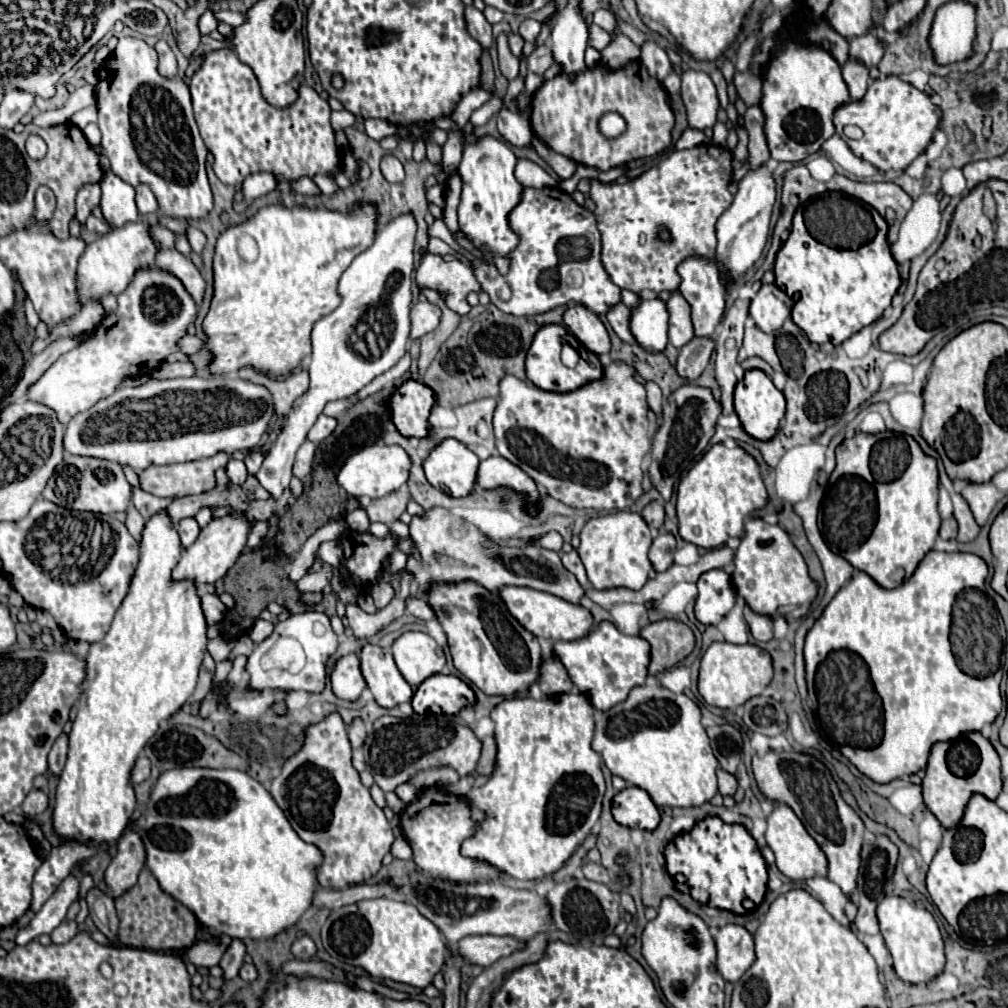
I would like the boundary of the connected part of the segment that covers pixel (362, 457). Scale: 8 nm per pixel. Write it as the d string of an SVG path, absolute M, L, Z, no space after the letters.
M366 446L344 462L342 470L338 472L338 484L354 498L382 498L408 482L410 466L412 462L400 446Z

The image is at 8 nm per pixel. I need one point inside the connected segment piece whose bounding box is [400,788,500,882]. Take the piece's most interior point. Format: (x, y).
(435, 825)

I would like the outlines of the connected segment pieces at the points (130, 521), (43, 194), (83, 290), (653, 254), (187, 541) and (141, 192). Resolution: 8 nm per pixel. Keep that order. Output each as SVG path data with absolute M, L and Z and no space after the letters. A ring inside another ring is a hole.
M130 506L128 510L128 518L126 518L126 528L128 532L134 536L136 542L142 542L142 530L144 530L144 520L138 514L138 510L134 506Z
M42 186L36 192L36 218L48 220L52 212L54 212L54 194L46 186Z
M144 220L128 222L126 226L116 228L88 244L78 262L78 294L82 294L82 304L86 304L90 298L104 298L106 294L118 296L120 292L124 292L138 270L154 266L156 254L160 250L160 242L152 238L150 224L146 224Z
M700 144L690 150L674 150L632 182L606 184L598 178L590 178L590 196L596 202L594 216L602 234L602 264L606 266L612 282L636 294L640 294L642 290L652 290L658 294L662 290L674 290L674 286L678 286L676 266L678 262L682 262L682 258L688 258L690 254L712 258L718 244L716 222L732 202L732 194L728 192L730 180L732 152L724 146L714 144ZM660 232L668 232L670 238L662 240Z
M184 518L182 522L178 522L176 530L178 530L178 536L180 536L182 548L192 546L194 540L198 538L198 534L200 534L200 528L198 528L198 524L196 524L194 518Z
M138 184L136 186L136 198L138 198L140 214L150 214L150 212L158 210L158 198L154 196L154 192L148 184Z

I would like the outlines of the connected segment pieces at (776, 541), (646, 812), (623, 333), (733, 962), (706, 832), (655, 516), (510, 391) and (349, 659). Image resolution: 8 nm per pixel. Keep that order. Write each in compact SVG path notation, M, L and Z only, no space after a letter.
M748 518L740 546L734 556L734 574L732 582L736 592L746 600L746 604L766 616L778 616L788 610L790 618L800 618L808 612L818 586L814 586L808 576L804 558L798 554L788 534L778 524L766 524L762 518Z
M636 786L624 788L612 800L612 816L618 824L640 830L654 830L660 822L660 812L652 798Z
M618 302L616 306L612 306L612 308L606 312L606 318L608 318L612 330L614 330L624 342L634 344L634 336L630 334L630 328L628 328L628 318L630 318L628 306L624 306L622 302Z
M726 924L716 936L716 970L726 982L738 982L740 976L754 964L754 942L752 934L744 926Z
M704 818L690 832L676 836L664 850L666 868L670 876L684 874L688 878L688 894L706 906L730 910L734 914L746 914L742 902L750 898L754 904L762 904L768 890L766 862L742 824L724 824L720 818Z
M650 502L644 510L642 510L642 518L646 520L650 530L660 530L664 524L664 508L658 502Z
M610 364L606 370L606 382L590 382L590 386L582 386L582 390L574 390L574 394L550 394L544 390L538 390L534 384L518 380L514 376L504 376L500 382L500 402L494 412L494 436L496 436L496 448L502 458L516 464L520 470L524 470L548 496L564 502L572 508L594 508L594 510L624 510L632 506L642 496L642 458L650 450L650 428L646 418L646 392L644 386L638 384L632 376L634 370L628 364Z
M348 654L340 658L330 680L332 680L332 692L340 700L356 702L360 694L366 690L366 680L360 670L360 658L356 654Z

